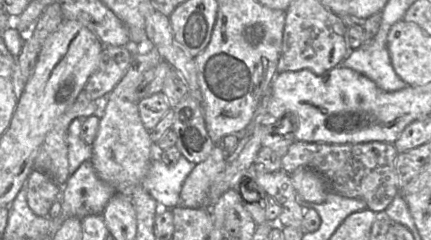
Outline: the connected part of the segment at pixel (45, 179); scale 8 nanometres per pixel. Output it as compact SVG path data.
M32 170L27 177L27 202L37 216L49 216L50 208L60 198L62 186L48 174Z

